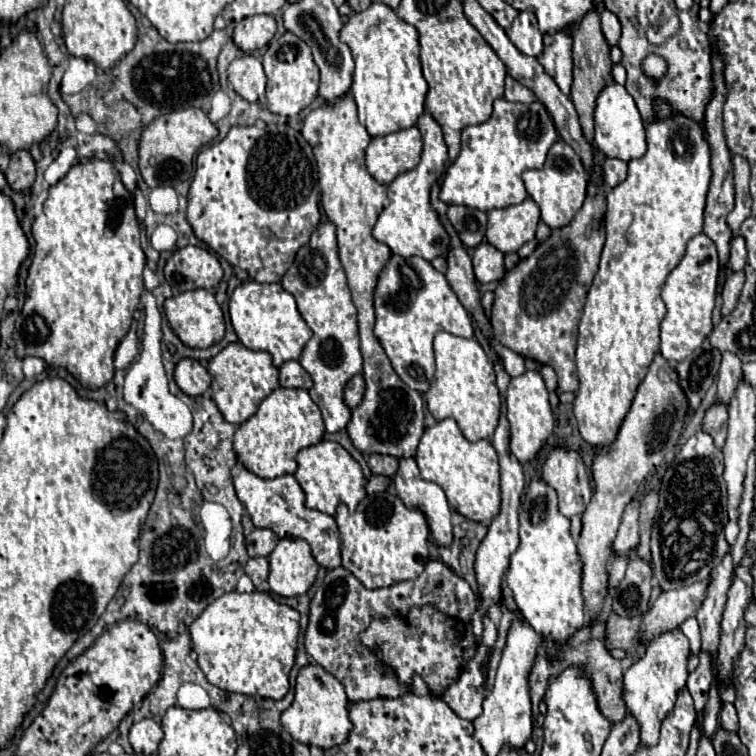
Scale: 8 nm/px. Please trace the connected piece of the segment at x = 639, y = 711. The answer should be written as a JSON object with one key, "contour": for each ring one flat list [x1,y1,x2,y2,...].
{"contour":[[670,630,660,638,654,638,648,644,646,654,632,664,632,668,624,674,622,700,626,704,628,716,632,716,640,724,640,746,656,746,660,738,662,720,674,710,678,692,686,686,688,670,688,640,680,630]]}

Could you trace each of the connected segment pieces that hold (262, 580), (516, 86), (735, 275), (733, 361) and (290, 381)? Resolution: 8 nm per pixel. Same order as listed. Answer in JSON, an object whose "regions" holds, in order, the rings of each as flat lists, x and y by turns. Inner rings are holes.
{"regions":[[[250,558,244,566,244,572,254,582,256,590,268,592,268,560,266,558]],[[506,76,506,100,510,102,522,102,522,104,532,104,536,102,536,96,532,90,528,90,526,86,522,86,520,82,516,82,512,76]],[[732,272,730,280,726,280,722,288,722,316,728,316,736,308,742,286,744,286,744,272]],[[722,352,722,366,718,372,718,394,716,398,720,402,730,402,730,398,734,396,734,388,740,380,740,370,742,370,742,362,734,352]],[[290,360,280,366,280,386,310,390,312,380,310,380,310,374,296,360]]]}

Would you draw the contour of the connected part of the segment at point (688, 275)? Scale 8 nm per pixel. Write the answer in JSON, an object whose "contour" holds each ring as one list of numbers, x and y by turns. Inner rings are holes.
{"contour":[[706,234,694,236,680,264,668,274,662,288,666,302,666,318,662,320,660,352,670,362,682,362,694,352,704,338,712,332,712,312,716,306,716,280,718,280,718,252,714,242]]}

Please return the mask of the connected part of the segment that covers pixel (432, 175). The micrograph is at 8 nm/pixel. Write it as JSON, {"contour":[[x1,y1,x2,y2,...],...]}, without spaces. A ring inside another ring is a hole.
{"contour":[[428,108,424,114,418,118,418,130,422,132,424,138,424,150,422,150,422,160,416,168,402,172,390,186,388,186,388,200,390,204,382,210,378,216,378,222,374,226,372,236,386,244,394,254,410,258,410,256,422,256,424,260,434,260,436,256,446,256,450,250,450,238,444,230,444,226,438,220,438,214,430,206,430,188,440,176,440,172,446,168,448,162,448,152,444,142,442,128,438,122,432,118]]}

